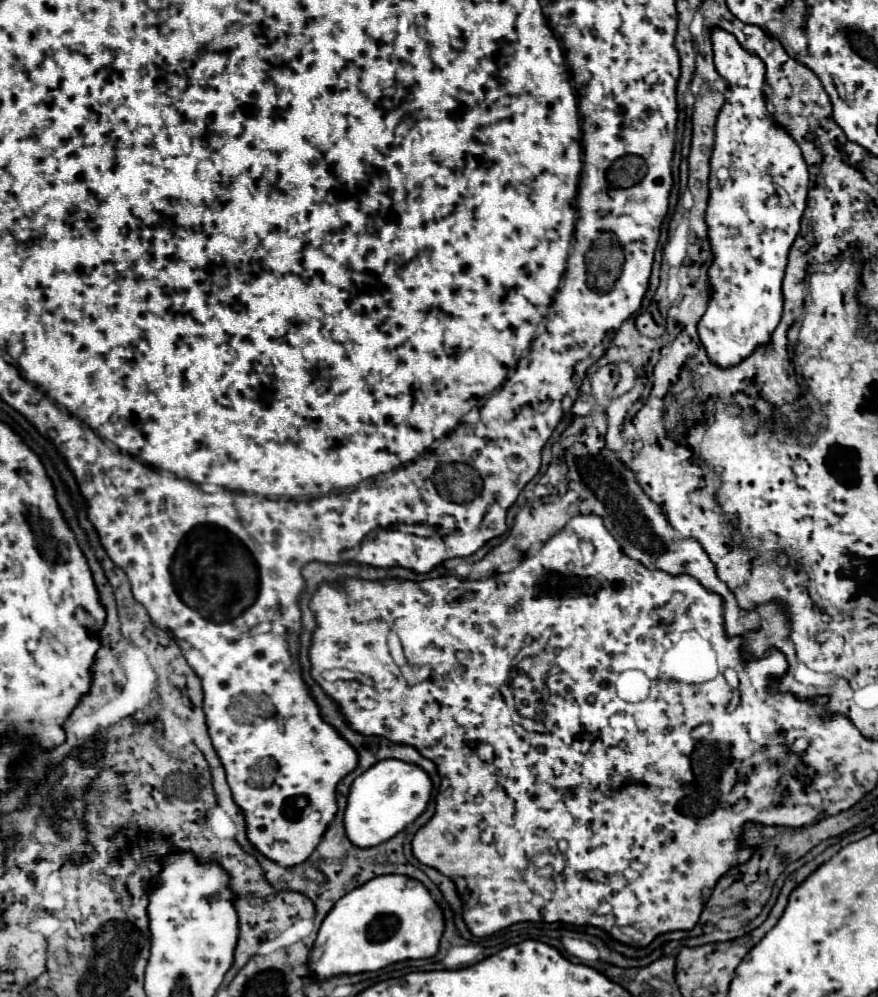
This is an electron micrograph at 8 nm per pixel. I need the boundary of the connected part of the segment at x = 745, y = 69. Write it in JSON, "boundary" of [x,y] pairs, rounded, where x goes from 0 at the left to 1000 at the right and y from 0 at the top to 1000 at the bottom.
{"boundary":[[[822,29],[811,31],[813,64],[829,81],[829,97],[815,121],[815,141],[809,158],[809,202],[804,210],[806,240],[813,254],[813,264],[806,272],[811,298],[802,318],[795,324],[795,336],[811,364],[820,368],[841,366],[863,346],[877,342],[879,332],[891,318],[891,278],[900,246],[911,232],[911,220],[919,208],[921,187],[920,165],[907,141],[884,127],[870,103],[870,63],[843,49],[838,37]]]}

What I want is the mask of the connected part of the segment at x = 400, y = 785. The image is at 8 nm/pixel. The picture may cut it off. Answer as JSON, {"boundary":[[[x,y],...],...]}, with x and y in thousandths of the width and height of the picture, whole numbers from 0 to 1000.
{"boundary":[[[437,761],[403,781],[392,815],[394,838],[405,850],[424,850],[456,836],[465,825],[478,819],[490,803],[492,783],[476,767]]]}

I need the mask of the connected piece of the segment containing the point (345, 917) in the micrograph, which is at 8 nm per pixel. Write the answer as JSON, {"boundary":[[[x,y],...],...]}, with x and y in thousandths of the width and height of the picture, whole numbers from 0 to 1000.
{"boundary":[[[433,878],[394,896],[371,918],[353,954],[353,972],[360,976],[362,984],[369,984],[390,976],[431,974],[444,966],[462,962],[487,962],[499,956],[503,936],[506,916],[478,884],[462,878]]]}

